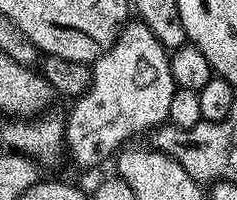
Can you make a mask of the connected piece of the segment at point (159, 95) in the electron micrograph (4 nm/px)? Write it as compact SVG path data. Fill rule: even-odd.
M128 21L123 24L123 30L120 31L119 36L115 44L102 55L100 59L96 59L93 66L91 67L91 84L89 89L84 95L80 95L78 99L74 100L70 104L69 110L65 115L66 124L66 136L65 136L65 147L69 152L71 151L71 159L79 167L95 167L98 163L103 163L107 158L110 160L112 156L116 154L131 139L134 135L139 135L142 131L147 133L154 132L156 127L163 126L164 123L168 122L167 114L169 113L169 100L173 98L176 85L173 81L173 73L171 72L171 57L167 48L161 45L161 41L157 41L157 37L153 37L153 33L147 26L138 21Z

